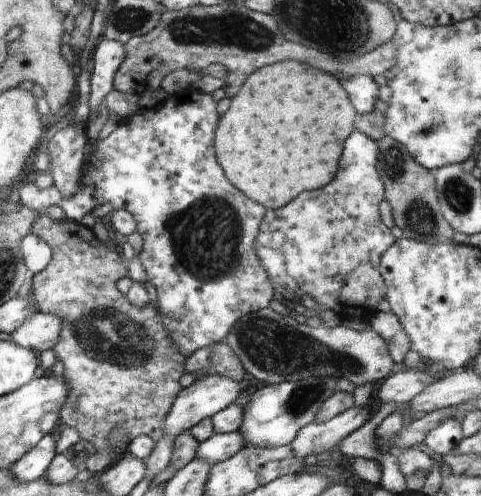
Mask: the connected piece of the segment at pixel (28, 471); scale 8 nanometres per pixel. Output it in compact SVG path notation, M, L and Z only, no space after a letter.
M50 434L50 436L45 436L32 451L22 456L14 464L14 468L18 468L18 476L22 476L22 480L36 480L42 474L46 474L54 454L56 454L56 440Z

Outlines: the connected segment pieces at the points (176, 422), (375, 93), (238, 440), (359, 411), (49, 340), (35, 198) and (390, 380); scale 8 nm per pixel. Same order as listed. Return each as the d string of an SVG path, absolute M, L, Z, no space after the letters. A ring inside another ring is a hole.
M214 372L197 378L190 386L183 388L174 399L166 418L164 418L163 435L173 440L178 438L186 430L194 428L198 422L202 422L205 418L212 418L217 412L230 406L240 393L240 382L232 380L232 378L216 375Z
M352 76L348 80L340 80L342 88L348 92L352 106L360 114L370 114L376 111L380 88L371 76Z
M240 431L231 433L214 433L208 440L199 443L196 458L202 458L211 465L234 456L244 445L246 440Z
M352 407L326 422L312 421L298 431L296 438L289 444L296 458L304 460L306 456L330 450L343 438L360 428L368 419L368 408Z
M32 309L26 322L12 333L12 340L22 345L22 348L40 353L53 348L60 328L62 328L62 320L58 316L42 314L37 309Z
M191 86L168 95L168 100L156 108L132 113L119 122L118 128L100 140L96 160L84 169L84 181L74 194L61 196L54 186L38 189L33 179L21 184L13 192L19 206L30 210L47 209L61 205L65 218L80 224L82 218L96 206L110 203L115 210L128 210L136 220L136 232L143 239L138 256L148 280L156 287L158 308L176 350L188 358L202 347L223 342L230 328L246 314L268 307L273 299L273 286L256 256L258 226L265 214L264 208L242 192L238 192L224 176L214 148L214 130L218 124L217 102L210 93Z
M395 369L380 386L378 398L381 402L408 403L416 394L434 382L432 373L427 371Z

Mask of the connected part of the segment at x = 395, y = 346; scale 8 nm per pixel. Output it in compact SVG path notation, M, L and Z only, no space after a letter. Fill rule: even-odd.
M379 310L368 320L372 330L385 340L393 362L397 365L402 364L404 356L411 348L410 338L408 338L406 330L402 328L398 317L392 311L383 312Z

